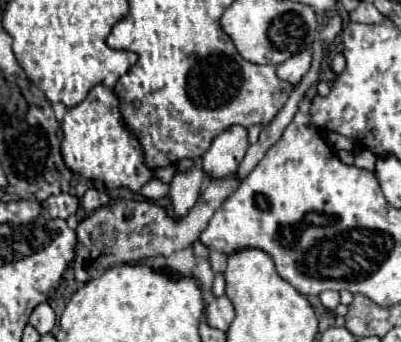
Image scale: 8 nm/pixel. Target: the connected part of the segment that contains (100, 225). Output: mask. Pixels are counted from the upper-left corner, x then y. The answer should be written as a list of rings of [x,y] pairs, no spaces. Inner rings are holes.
[[[235,175],[221,181],[209,181],[197,205],[183,219],[167,217],[165,209],[151,201],[117,199],[113,201],[113,209],[101,207],[97,209],[97,213],[89,213],[79,223],[75,261],[81,263],[91,277],[97,277],[113,265],[141,261],[141,257],[149,257],[149,253],[153,253],[153,257],[169,257],[175,251],[187,249],[197,241],[201,229],[205,229],[205,225],[209,223],[209,217],[221,207],[221,201],[225,201],[225,197],[229,197],[229,193],[233,193],[239,183],[241,181],[235,179]]]

